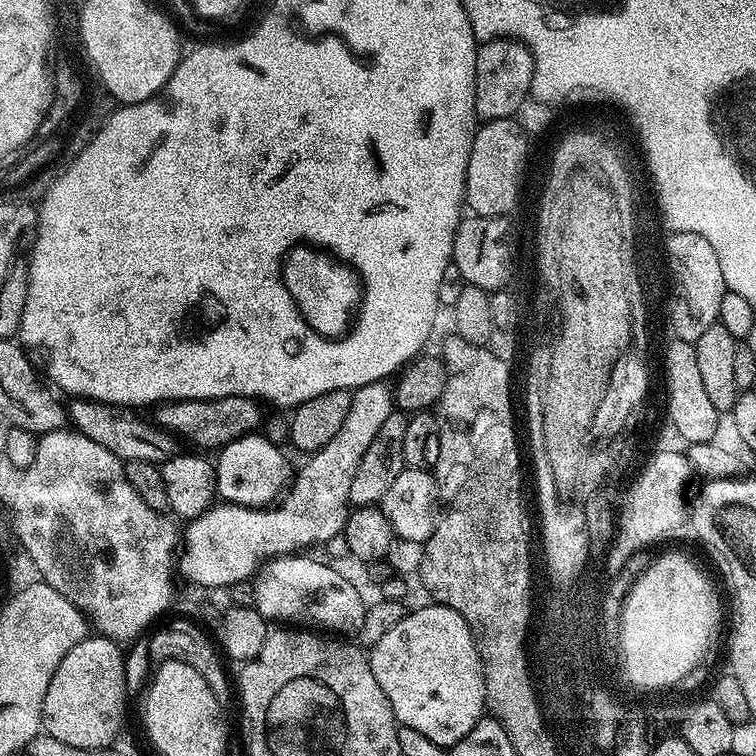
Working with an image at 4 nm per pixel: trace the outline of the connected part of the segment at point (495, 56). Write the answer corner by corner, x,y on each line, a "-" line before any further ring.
519,40
483,41
476,49
474,66
474,106
481,121
507,120
514,117
518,106
529,99
536,60

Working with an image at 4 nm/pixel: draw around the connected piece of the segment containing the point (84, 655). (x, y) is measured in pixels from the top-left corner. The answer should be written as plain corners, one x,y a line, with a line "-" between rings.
89,634
58,662
44,699
42,728
47,735
83,748
107,748
117,743
116,735
124,724
124,699
128,696
120,648
107,636

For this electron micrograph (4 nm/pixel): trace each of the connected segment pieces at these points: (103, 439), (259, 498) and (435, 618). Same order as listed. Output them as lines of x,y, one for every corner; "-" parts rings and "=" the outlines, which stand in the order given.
76,398
71,403
72,405
67,405
66,412
75,431
90,438
90,442
98,442
98,446
106,446
106,450
110,450
110,454
114,454
120,460
145,460
151,464
160,464
169,456
177,455
177,437
151,419
143,420
139,411
97,400
=
263,434
243,436
234,442
224,445
223,448
219,449
217,456
220,457
215,457
214,460
216,465
216,490
219,499
229,504
240,504
243,508
269,507
269,505
275,501
272,499
274,499
276,495
279,497
290,484
290,472
288,476
288,460
280,452
283,451
281,451
277,445
271,444
=
428,602
417,612
409,611
398,626
393,626
388,633
382,634
382,638
378,638
376,644
371,645
368,661
370,670
374,670
374,678
378,678
378,686
382,686
382,694
386,694
390,702
397,725
426,734
426,738
440,748
447,750
466,738
466,734
470,734
470,730
474,730
476,723
485,715
484,667
480,651
476,648
472,628
458,610

